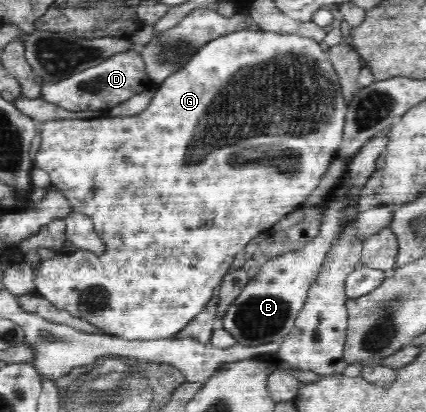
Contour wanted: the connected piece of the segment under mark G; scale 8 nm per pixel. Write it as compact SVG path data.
M242 30L222 36L198 50L181 71L158 84L154 98L138 116L43 121L39 126L40 150L36 152L33 164L50 174L51 184L64 192L73 210L92 219L104 250L96 255L96 260L88 260L89 250L82 249L76 249L70 258L64 258L64 254L58 252L52 258L41 260L40 268L34 271L36 292L56 308L66 309L72 316L85 320L106 335L126 340L171 338L206 308L214 290L222 285L236 254L260 232L270 232L276 222L301 208L306 198L318 188L321 176L336 157L343 140L347 104L339 83L329 51L322 51L316 40L296 34Z

